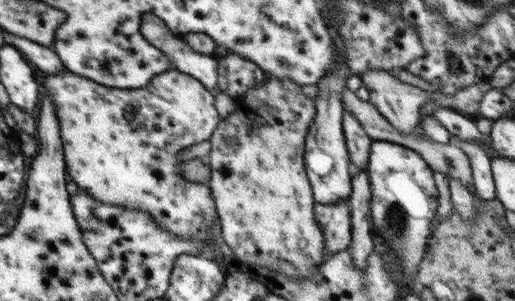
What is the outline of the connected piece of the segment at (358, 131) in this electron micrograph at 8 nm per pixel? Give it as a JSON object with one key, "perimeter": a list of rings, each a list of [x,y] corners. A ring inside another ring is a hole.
{"perimeter":[[[346,108],[343,112],[343,135],[345,135],[345,145],[351,159],[351,173],[354,175],[366,167],[373,140],[365,133],[357,117],[351,115]]]}

